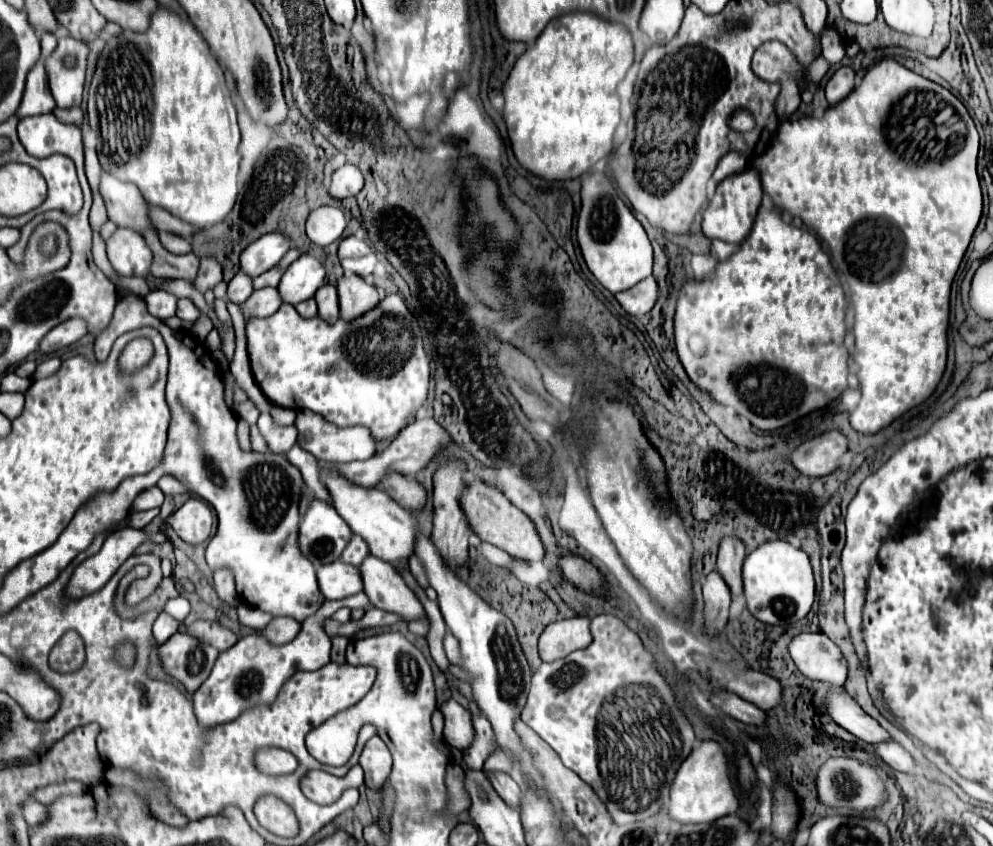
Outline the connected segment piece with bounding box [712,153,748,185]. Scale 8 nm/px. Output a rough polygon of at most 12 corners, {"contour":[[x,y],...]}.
{"contour":[[740,153],[720,159],[712,179],[714,183],[744,171],[748,159]]}

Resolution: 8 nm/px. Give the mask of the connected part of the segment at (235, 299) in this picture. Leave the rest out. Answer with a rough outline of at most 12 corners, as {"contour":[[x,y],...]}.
{"contour":[[244,273],[228,283],[226,301],[244,303],[252,295],[252,279]]}

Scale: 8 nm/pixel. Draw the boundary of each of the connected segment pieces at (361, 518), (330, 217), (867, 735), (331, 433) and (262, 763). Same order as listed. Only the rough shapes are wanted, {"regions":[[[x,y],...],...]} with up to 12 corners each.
{"regions":[[[324,471],[332,505],[370,555],[398,563],[416,519],[376,487]],[[338,207],[308,215],[306,235],[328,247],[346,229]],[[840,689],[830,691],[828,713],[870,745],[892,741],[876,719]],[[296,413],[298,445],[318,461],[358,461],[376,451],[362,427],[338,429]],[[271,747],[254,753],[254,765],[268,775],[292,773],[292,753]]]}

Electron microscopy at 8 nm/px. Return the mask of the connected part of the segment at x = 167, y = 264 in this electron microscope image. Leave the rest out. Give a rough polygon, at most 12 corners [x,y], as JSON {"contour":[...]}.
{"contour":[[154,231],[144,239],[152,249],[152,275],[194,283],[200,257],[174,255]]}

